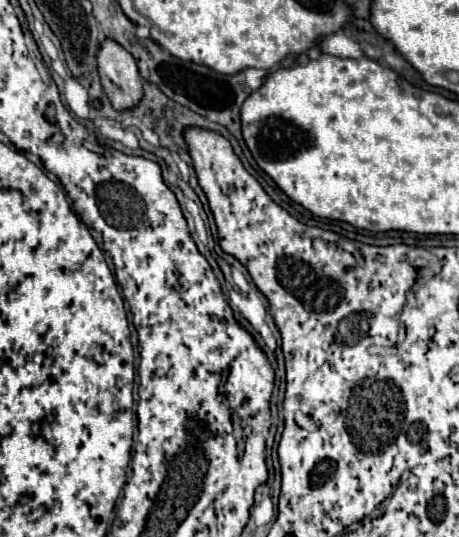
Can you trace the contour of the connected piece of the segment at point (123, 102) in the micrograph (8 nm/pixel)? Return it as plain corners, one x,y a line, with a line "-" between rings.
112,38
100,42
96,54
100,84
116,110
132,108
142,94
142,78
136,60

